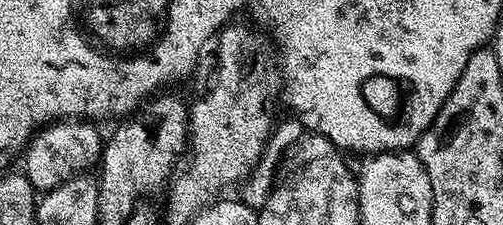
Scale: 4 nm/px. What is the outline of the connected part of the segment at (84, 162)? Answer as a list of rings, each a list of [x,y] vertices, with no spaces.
[[[64,119],[48,123],[46,127],[41,127],[35,132],[35,136],[25,148],[21,167],[36,192],[51,191],[57,185],[69,181],[74,175],[90,172],[100,162],[105,139],[104,136],[99,136],[95,127],[98,126],[91,121]]]

